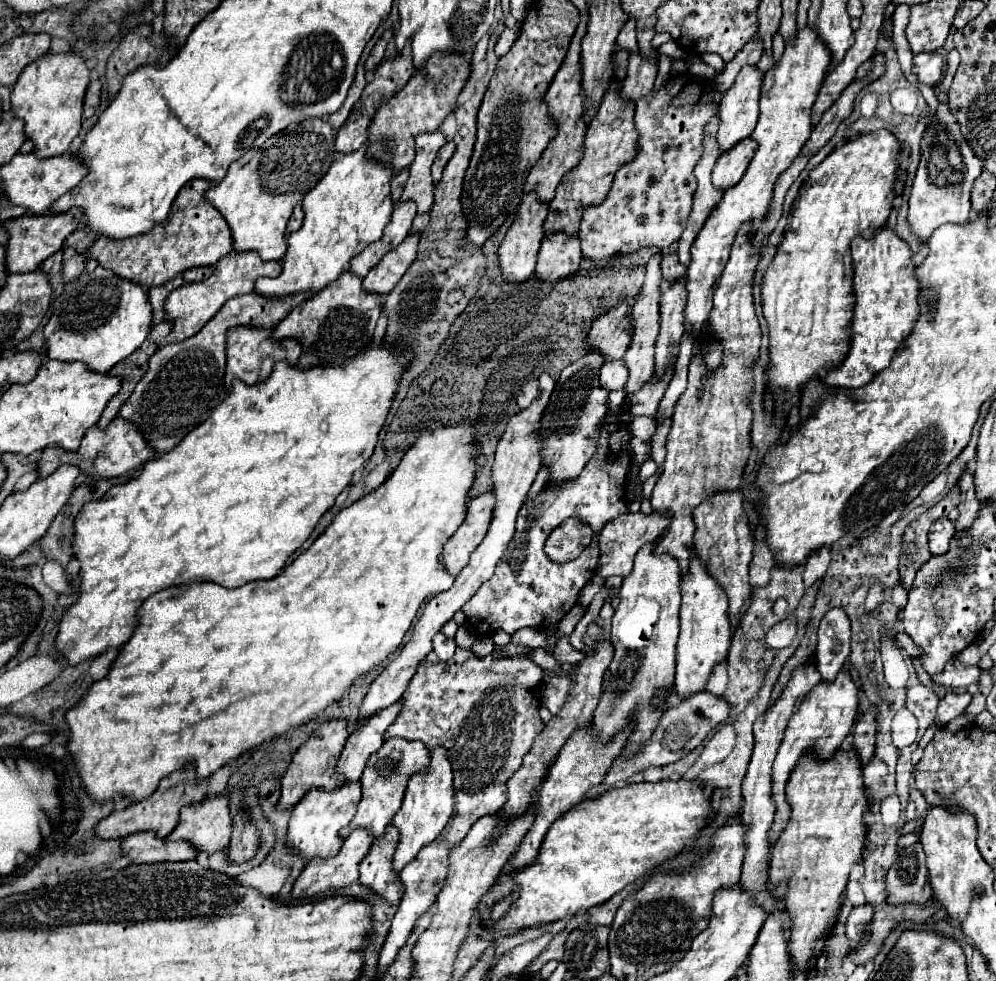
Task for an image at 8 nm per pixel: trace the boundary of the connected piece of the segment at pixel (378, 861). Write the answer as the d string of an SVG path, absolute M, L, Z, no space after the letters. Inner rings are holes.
M390 824L382 840L374 840L370 852L360 862L360 884L378 894L382 902L390 906L396 906L402 896L402 888L398 888L398 882L394 880L394 872L390 872L396 846L398 832L394 832L394 824Z

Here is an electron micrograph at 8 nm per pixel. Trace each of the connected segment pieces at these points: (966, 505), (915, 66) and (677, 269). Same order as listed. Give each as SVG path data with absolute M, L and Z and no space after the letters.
M966 468L962 472L962 478L960 478L960 490L962 490L962 498L960 498L960 504L958 504L958 520L956 520L956 530L966 530L972 526L974 522L974 516L978 512L978 504L980 500L976 498L976 486L974 486L974 476L972 472Z
M938 52L918 54L912 60L912 72L918 76L918 82L926 86L936 86L942 80L944 66L946 66L946 60Z
M674 254L664 256L660 266L662 266L662 276L664 276L666 280L670 280L670 282L674 282L674 280L686 276L686 266L682 266Z

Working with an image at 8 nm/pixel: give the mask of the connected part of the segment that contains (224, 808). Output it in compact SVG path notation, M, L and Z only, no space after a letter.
M222 794L218 798L210 798L210 800L202 802L202 804L184 806L180 810L178 826L174 828L174 832L166 840L168 842L178 842L178 840L190 842L198 850L198 856L210 858L212 854L224 850L226 844L230 844L230 834L232 834L230 824L232 824L232 818L228 814L228 798L226 798L226 794Z

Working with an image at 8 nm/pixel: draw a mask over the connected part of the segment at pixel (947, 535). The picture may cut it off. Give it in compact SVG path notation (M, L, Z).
M942 516L942 518L938 518L932 526L930 526L930 534L928 534L928 540L930 540L930 552L932 554L942 554L942 552L946 552L946 548L948 548L948 542L950 542L950 538L954 536L954 524L946 518L946 516Z

